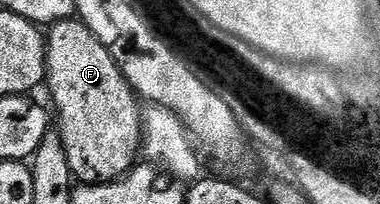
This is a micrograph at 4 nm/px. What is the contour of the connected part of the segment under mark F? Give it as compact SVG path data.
M79 18L63 19L61 23L51 24L46 31L48 49L48 73L46 87L52 90L52 103L60 114L60 135L62 146L68 155L69 167L73 176L80 181L99 181L110 183L122 179L133 170L138 155L138 111L132 104L132 86L124 80L120 64L104 48L102 41L90 33L90 29Z

